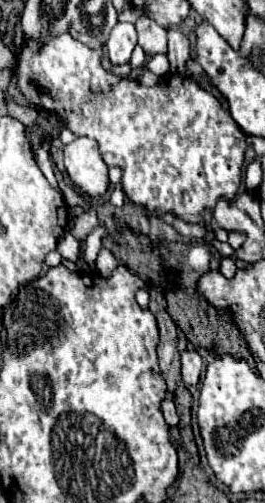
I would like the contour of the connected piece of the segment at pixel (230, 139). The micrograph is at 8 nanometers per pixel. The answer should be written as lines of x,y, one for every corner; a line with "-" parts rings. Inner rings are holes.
63,33
59,37
49,37
47,45
45,47
39,47
37,41
27,41
25,47
21,49
21,57
19,57
19,63
17,63
17,77
19,77
19,89
21,93
25,95
27,101
31,101
33,105
41,107
41,109
47,109
47,111
55,111
59,117
65,119
67,127
75,133
75,135
85,135
85,137
95,137
95,141
99,143
99,151
101,151
101,157
103,161
113,167
113,165
119,165
123,169
123,179
121,179
121,185
123,185
123,191
125,195
135,203
135,205
141,205
145,207
149,213
153,215
159,215
159,213
175,213
175,215
181,215
183,219
187,221
193,221
193,223
201,223
201,211
205,207
215,207
217,199
219,197
225,197
225,199
233,199
237,195
237,189
239,189
239,183
241,183
241,165
243,165
243,153
247,149
247,143
245,143
245,135
243,131
239,129
239,125
231,119
229,111
221,107
221,103
205,89
201,89
195,81
191,81
189,77
183,77
183,75
165,75
159,79
159,83
155,87
145,87
143,83
135,81
135,79
127,79
127,77
115,77
113,73
105,71
101,67
101,55
103,55
105,47
101,49
89,49
85,47
83,43
75,41
69,33

